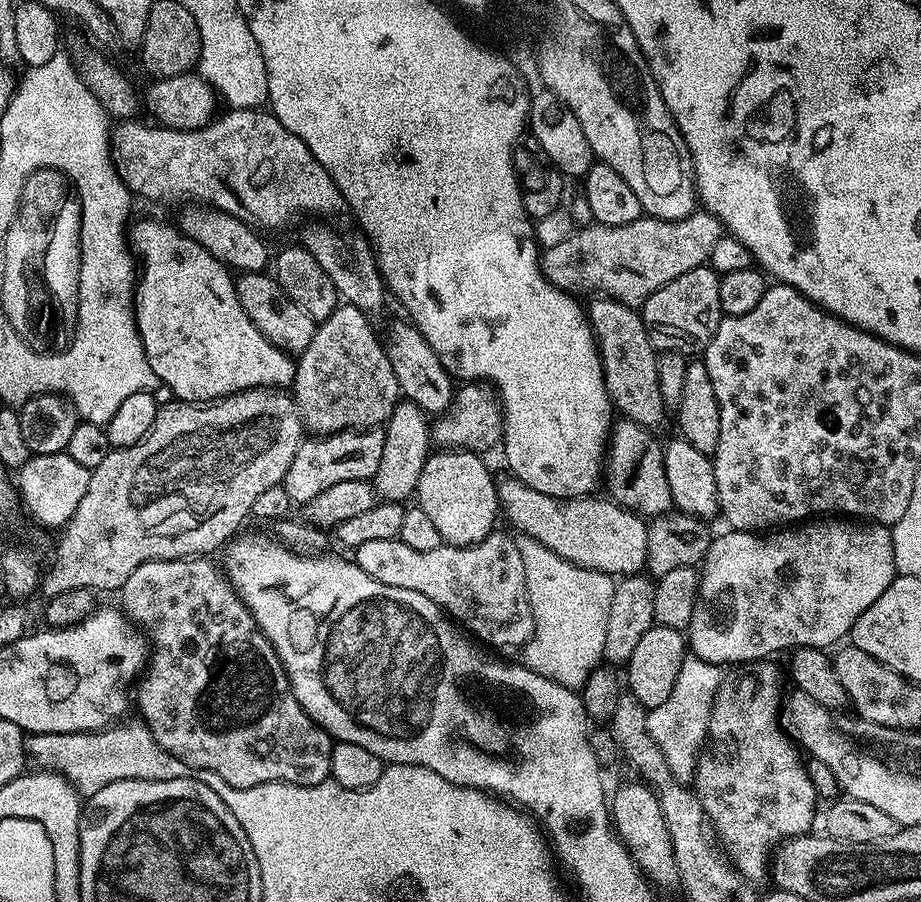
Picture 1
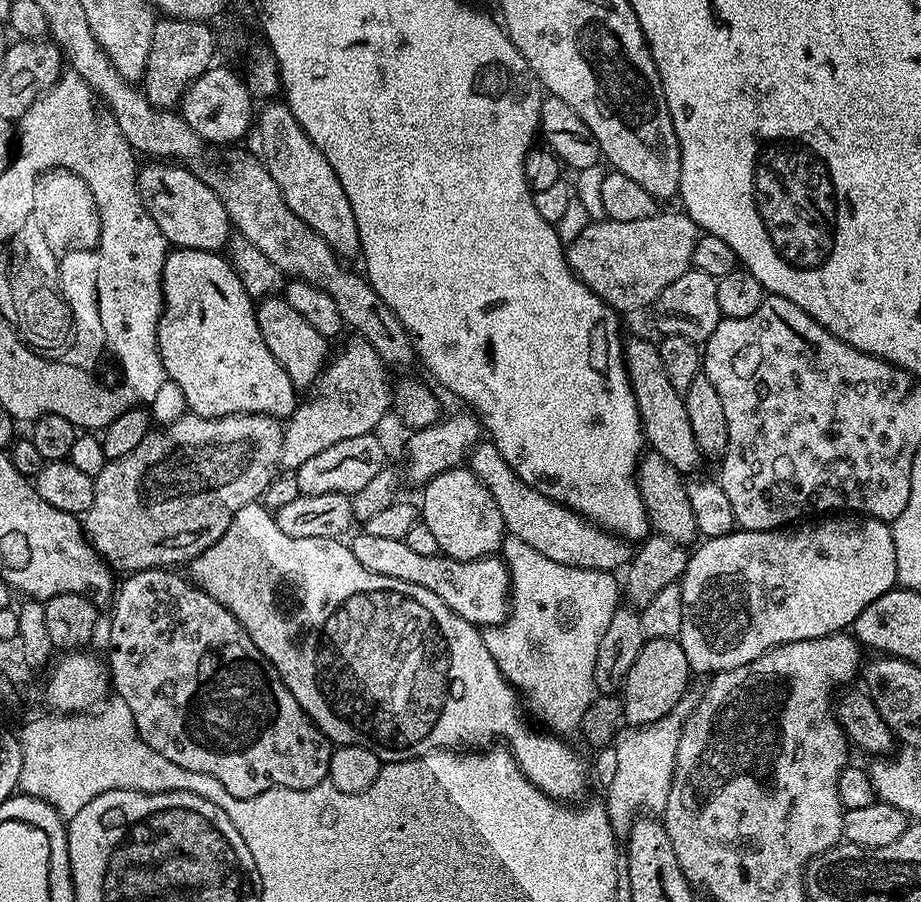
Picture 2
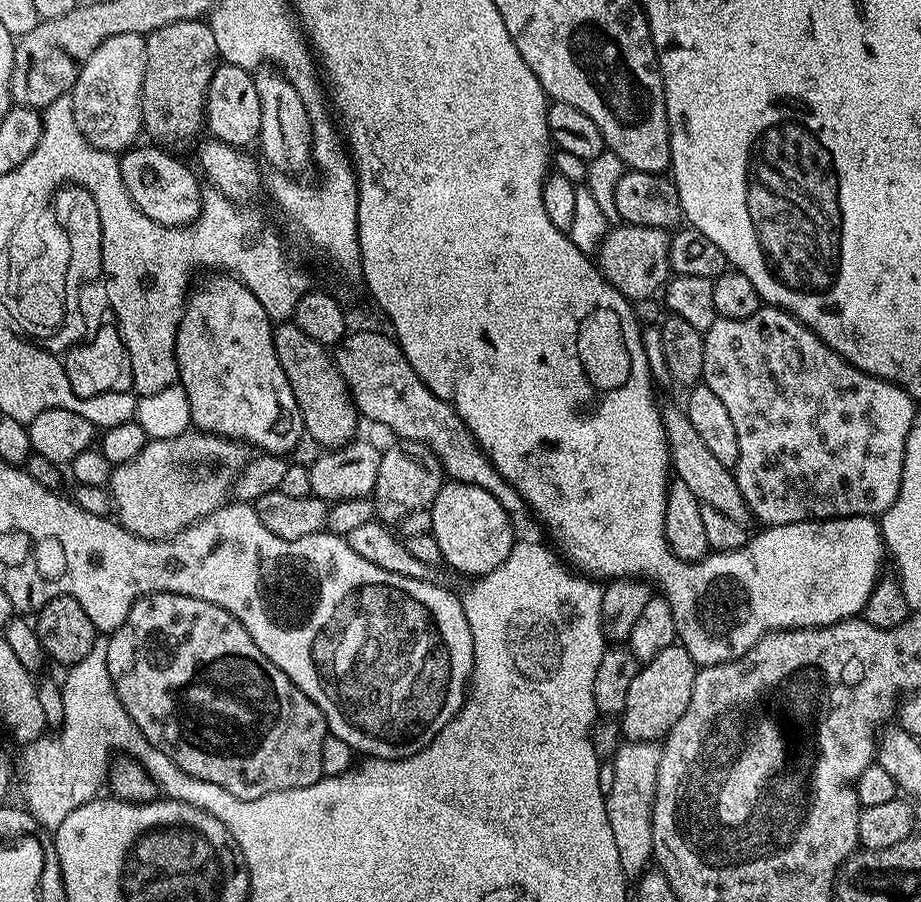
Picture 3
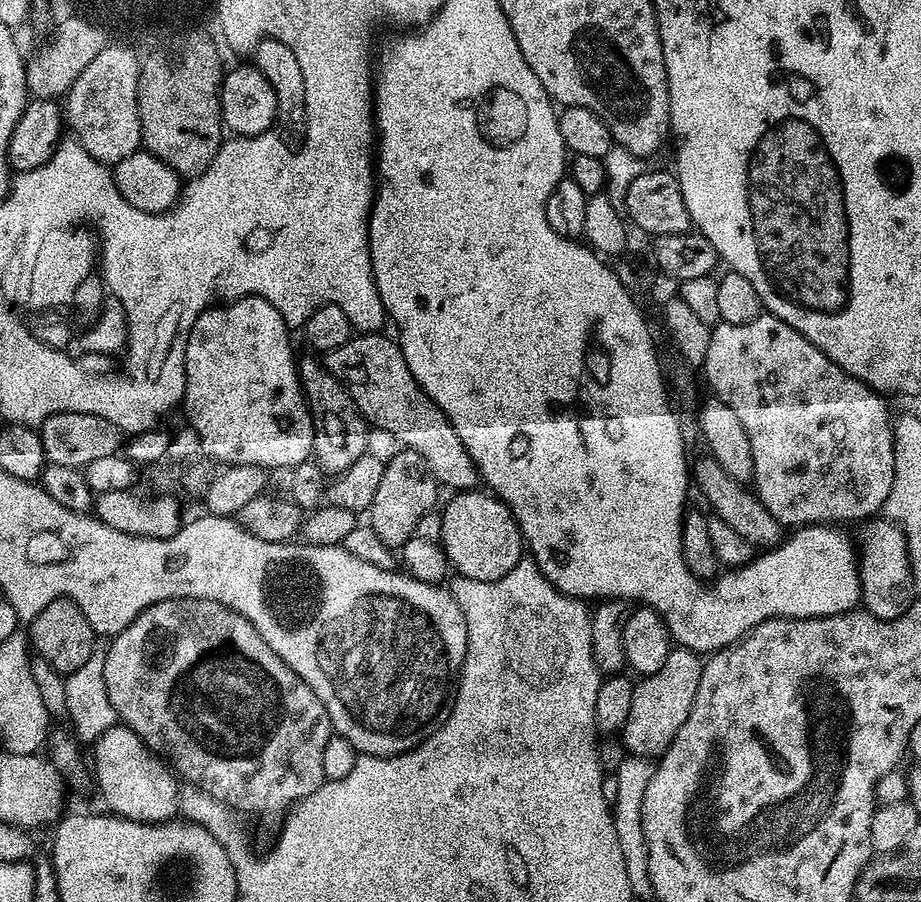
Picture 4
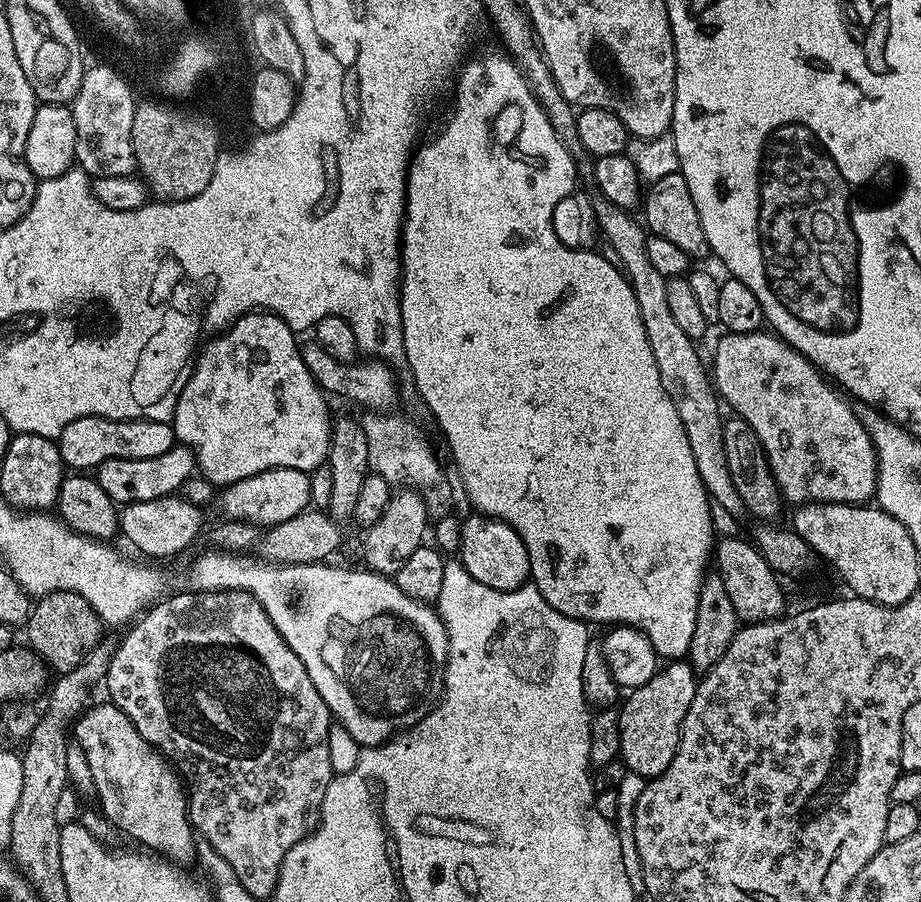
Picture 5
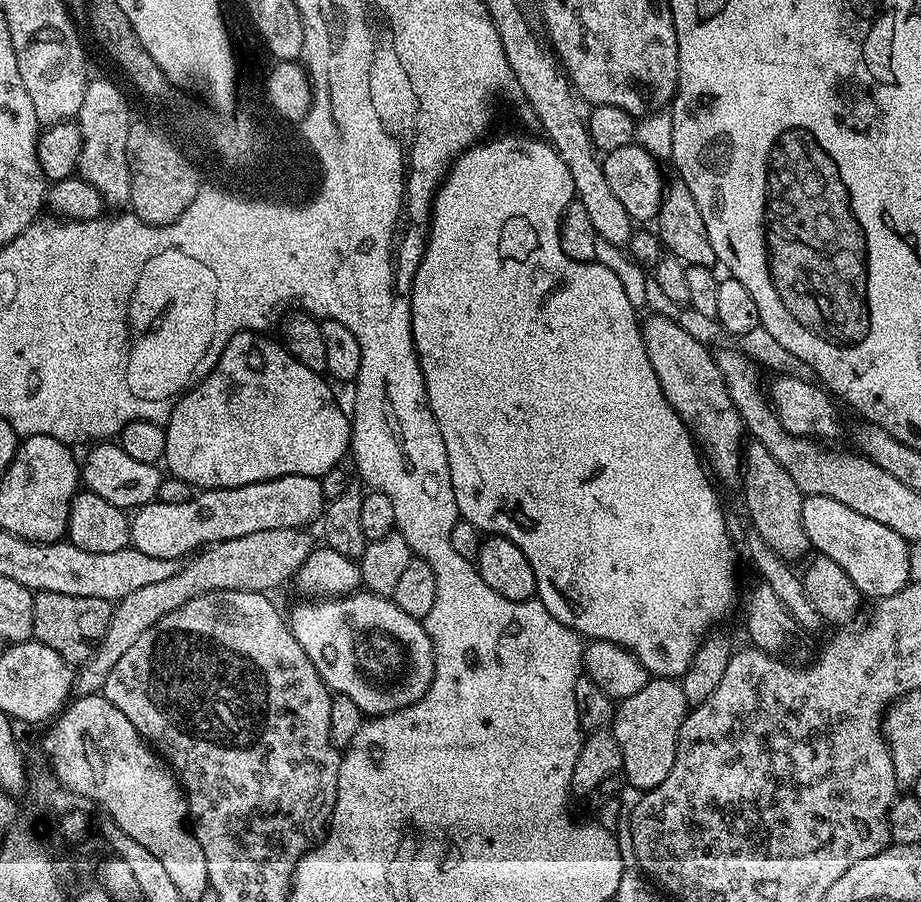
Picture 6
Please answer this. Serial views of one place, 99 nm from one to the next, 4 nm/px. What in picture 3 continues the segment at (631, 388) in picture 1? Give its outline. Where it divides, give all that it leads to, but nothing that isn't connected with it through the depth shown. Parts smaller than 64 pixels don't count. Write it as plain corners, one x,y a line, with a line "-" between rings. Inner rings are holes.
664,408
664,433
668,436
668,455
670,468
675,479
694,493
701,504
708,504
714,510
726,514
726,518
733,519
742,525
747,525
753,519
752,511
746,506
746,498
742,498
742,490
738,490
738,482
733,469
722,466
718,458
702,443
701,436
690,423
687,411
680,408

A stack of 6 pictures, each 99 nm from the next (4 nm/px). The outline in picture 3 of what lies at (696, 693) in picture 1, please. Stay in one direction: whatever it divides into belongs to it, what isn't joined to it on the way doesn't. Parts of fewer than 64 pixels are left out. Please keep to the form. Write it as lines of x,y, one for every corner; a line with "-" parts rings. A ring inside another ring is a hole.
624,742
610,761
615,773
614,786
606,797
610,830
614,830
618,862
622,862
625,877
639,878
649,871
653,863
652,803
656,793
660,748
646,742

